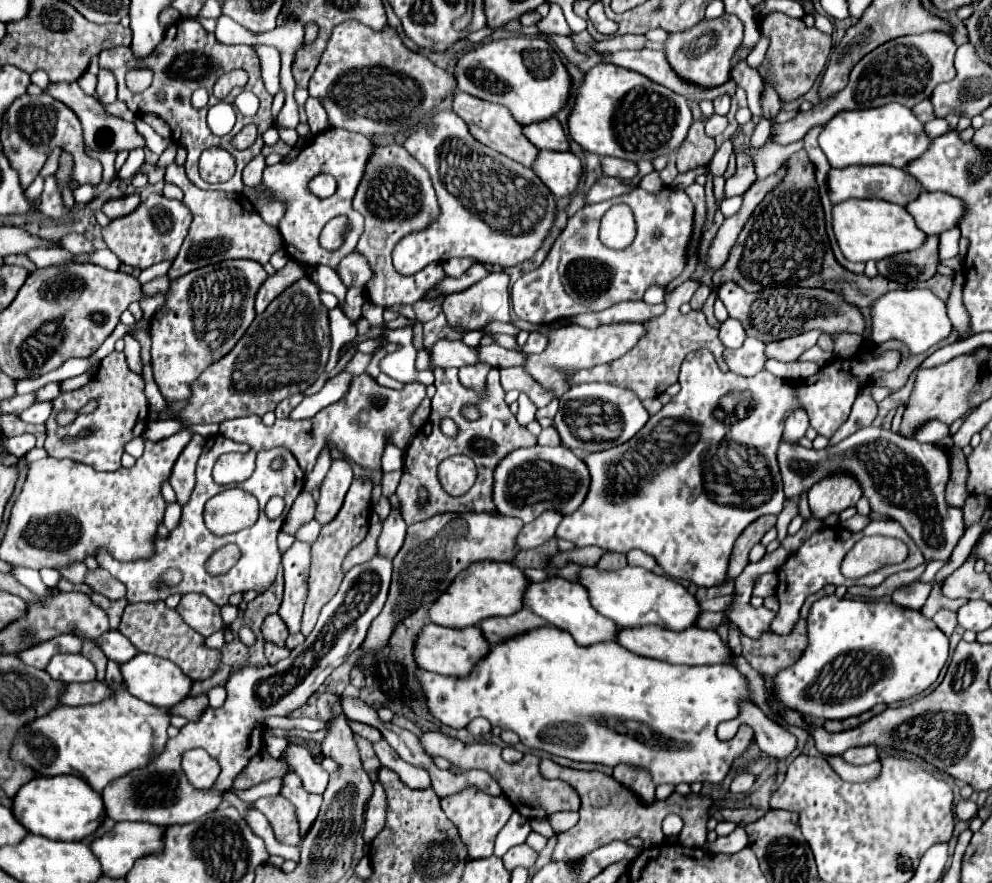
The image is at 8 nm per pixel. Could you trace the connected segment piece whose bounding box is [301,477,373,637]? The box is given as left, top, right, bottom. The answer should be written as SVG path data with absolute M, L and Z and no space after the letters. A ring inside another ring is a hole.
M359 477L353 481L351 489L347 491L345 503L339 511L339 515L327 523L327 527L321 529L319 539L315 541L315 545L311 545L311 571L309 571L309 595L307 595L307 603L305 603L305 613L303 613L303 625L301 625L301 633L307 637L319 617L319 611L323 609L323 605L327 601L331 601L331 597L335 595L335 591L339 589L341 581L343 581L343 571L341 571L341 563L347 557L347 553L357 547L367 531L369 531L369 515L371 515L371 489L373 489L373 479L369 477Z

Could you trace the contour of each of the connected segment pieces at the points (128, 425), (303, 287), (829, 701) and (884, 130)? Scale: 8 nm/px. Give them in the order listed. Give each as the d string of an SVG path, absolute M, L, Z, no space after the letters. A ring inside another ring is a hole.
M113 351L111 355L107 355L101 365L101 369L91 377L91 381L71 393L63 393L57 399L51 401L53 405L53 413L57 413L59 409L75 409L79 411L81 407L85 407L89 401L97 401L97 407L93 413L81 413L71 425L67 427L59 427L55 423L53 417L49 417L47 421L47 439L45 439L45 451L49 457L55 459L73 459L77 463L85 463L95 467L95 471L115 471L121 467L121 455L123 455L123 447L137 435L141 435L145 431L147 425L147 415L149 415L149 405L145 399L145 383L141 379L141 375L133 373L127 367L125 355ZM83 427L97 427L101 429L101 433L93 433L91 437L77 437L79 431ZM65 435L73 435L73 443L63 443Z
M311 277L297 279L287 287L275 301L269 303L269 307L255 317L251 327L245 331L243 339L239 339L239 345L225 355L225 359L219 359L207 367L195 383L191 383L191 397L187 399L185 407L175 415L175 419L187 429L189 425L197 423L223 423L227 419L235 417L247 417L247 415L265 415L267 411L275 411L277 403L281 403L285 397L295 395L311 387L319 375L325 371L325 365L329 361L331 351L331 333L329 333L329 311L319 299L319 285Z
M827 595L819 599L807 619L809 645L803 657L789 669L779 671L775 679L775 695L783 707L795 709L805 717L847 719L869 711L877 703L897 703L929 689L939 677L949 651L949 637L925 619L921 611L905 609L885 601L851 601Z
M887 103L875 109L839 111L831 123L823 125L819 133L819 147L829 159L831 167L847 165L879 165L887 163L893 167L905 167L911 159L917 159L927 151L931 139L923 131L923 123L913 115L909 107L901 103Z

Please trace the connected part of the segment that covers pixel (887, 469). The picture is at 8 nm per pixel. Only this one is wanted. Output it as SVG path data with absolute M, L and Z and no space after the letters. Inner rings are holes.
M865 427L843 439L839 445L825 447L821 451L781 441L777 459L787 499L799 497L801 491L811 489L829 473L853 473L863 485L863 495L869 497L871 511L885 519L899 521L927 561L949 559L965 533L961 509L947 507L945 503L949 457L945 451L937 449L931 443L903 439L901 435L895 435L893 431L885 431L881 427Z

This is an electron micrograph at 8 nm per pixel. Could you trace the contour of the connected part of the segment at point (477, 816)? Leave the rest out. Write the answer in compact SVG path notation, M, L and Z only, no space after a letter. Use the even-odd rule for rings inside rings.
M467 787L455 795L449 795L447 799L441 799L441 809L445 811L447 819L457 827L461 841L463 841L463 845L467 845L467 853L473 859L483 859L483 857L493 855L495 837L503 829L503 825L509 821L511 811L513 811L511 807L513 805L509 803L509 799L505 795L493 797L477 787Z

